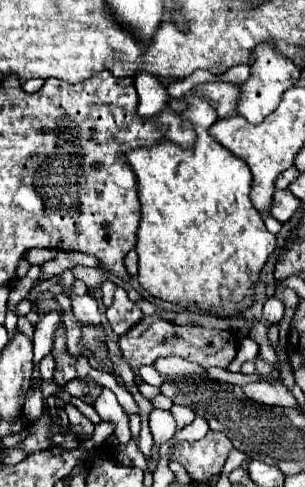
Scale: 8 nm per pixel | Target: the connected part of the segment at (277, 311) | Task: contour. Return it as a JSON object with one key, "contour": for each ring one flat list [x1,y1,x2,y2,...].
{"contour":[[269,297,263,305,263,317,269,323,279,323,283,319,283,303,277,297]]}

